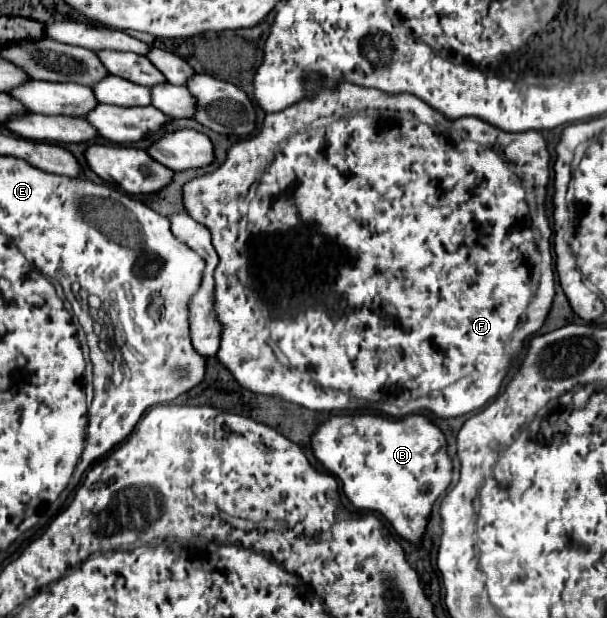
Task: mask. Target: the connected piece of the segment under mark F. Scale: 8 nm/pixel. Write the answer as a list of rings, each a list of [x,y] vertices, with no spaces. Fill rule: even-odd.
[[[314,73],[312,77],[314,77],[312,85],[316,91],[312,97],[304,97],[302,103],[296,103],[294,107],[286,107],[282,113],[266,115],[258,135],[232,143],[230,149],[226,151],[224,163],[218,169],[214,169],[212,173],[206,173],[202,177],[194,177],[182,187],[182,203],[188,211],[188,215],[212,231],[212,245],[220,257],[220,263],[214,271],[214,305],[212,305],[216,321],[222,325],[220,349],[216,353],[216,359],[234,375],[234,379],[244,389],[248,389],[252,393],[268,395],[268,397],[278,397],[282,401],[290,401],[290,403],[296,403],[296,405],[312,411],[357,412],[370,409],[370,411],[396,416],[396,418],[416,413],[416,411],[430,411],[440,419],[460,417],[470,411],[478,411],[480,407],[484,407],[490,399],[494,399],[498,395],[512,359],[516,359],[520,355],[524,339],[528,335],[536,333],[544,325],[544,317],[548,315],[552,301],[554,301],[555,272],[551,239],[553,230],[545,216],[544,221],[531,221],[530,207],[526,203],[524,179],[520,177],[520,173],[524,173],[528,179],[532,179],[532,189],[537,201],[545,199],[546,185],[550,181],[550,169],[548,169],[550,153],[546,149],[546,141],[540,131],[506,133],[476,117],[462,117],[456,121],[446,119],[442,113],[438,113],[436,109],[430,109],[424,101],[420,101],[418,97],[408,95],[408,93],[388,95],[378,89],[364,89],[354,83],[342,83],[336,89],[328,89],[320,81],[316,83],[316,77],[320,77],[320,75]],[[322,115],[334,115],[334,117],[342,117],[342,119],[334,119],[326,127],[309,129]],[[282,141],[286,141],[286,143],[278,151],[278,146]],[[390,153],[396,153],[396,161],[390,159]],[[254,185],[258,186],[254,197],[246,199],[250,187]],[[286,263],[302,263],[302,265],[290,267],[290,271],[288,271],[290,273],[290,299],[288,301],[296,301],[298,307],[296,307],[296,315],[278,317],[278,315],[282,315],[282,311],[286,311]],[[254,303],[258,303],[258,307],[262,307],[262,311],[266,311],[268,327],[266,327],[266,321],[262,319],[262,315],[258,315],[258,313],[254,315]],[[268,331],[270,331],[270,341],[274,341],[278,345],[280,353],[276,353],[275,349],[266,345]]]

